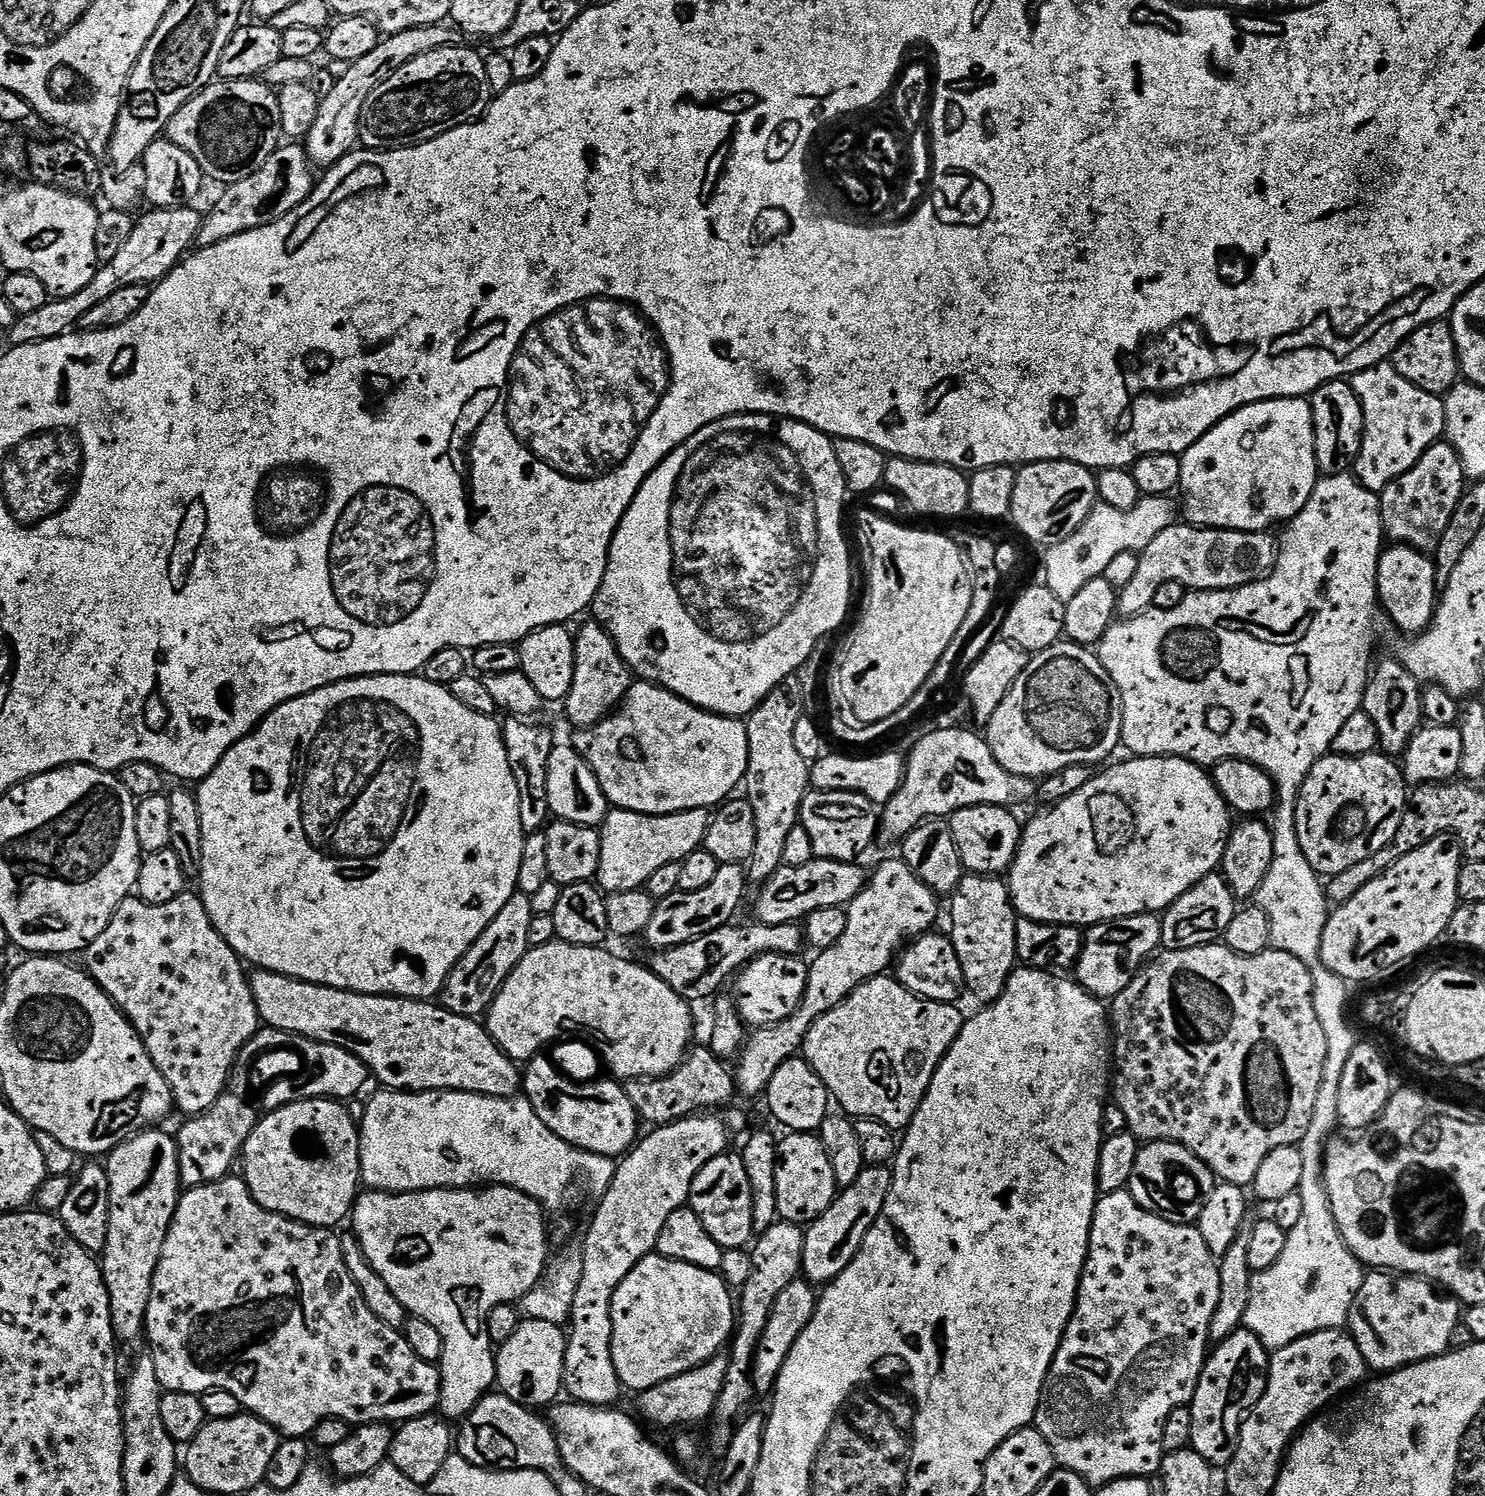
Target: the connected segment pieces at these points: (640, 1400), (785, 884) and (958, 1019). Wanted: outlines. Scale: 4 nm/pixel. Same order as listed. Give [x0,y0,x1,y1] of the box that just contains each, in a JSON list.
[[635,1350,728,1428],[755,859,869,924],[802,975,966,1130]]

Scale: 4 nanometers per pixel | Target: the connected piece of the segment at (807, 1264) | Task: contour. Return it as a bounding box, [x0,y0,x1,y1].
[802,1164,892,1286]

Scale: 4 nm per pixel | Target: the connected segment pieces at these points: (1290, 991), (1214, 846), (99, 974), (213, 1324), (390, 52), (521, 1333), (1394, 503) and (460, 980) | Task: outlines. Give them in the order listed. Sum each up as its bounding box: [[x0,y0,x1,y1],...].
[[1110,942,1326,1189],[1006,756,1234,926],[82,890,262,1118],[146,1174,440,1437],[306,23,457,170],[496,1319,568,1410],[1379,442,1465,553],[439,892,532,1017]]

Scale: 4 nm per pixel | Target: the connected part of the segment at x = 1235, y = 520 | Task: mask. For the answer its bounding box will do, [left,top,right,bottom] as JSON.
[1179,398,1318,532]

